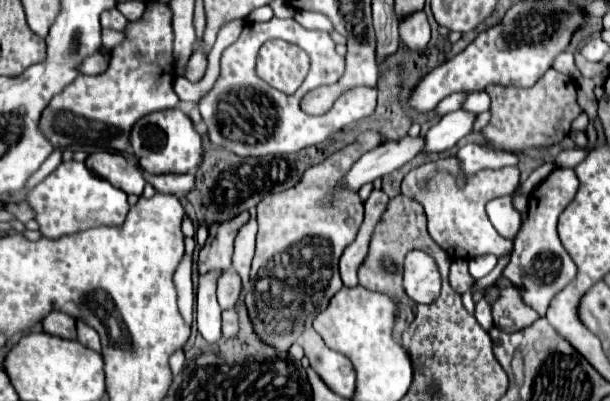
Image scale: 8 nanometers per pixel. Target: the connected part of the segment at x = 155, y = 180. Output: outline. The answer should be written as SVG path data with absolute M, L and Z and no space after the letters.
M187 172L185 176L147 176L147 182L157 190L157 192L183 192L187 194L193 188L193 174Z

